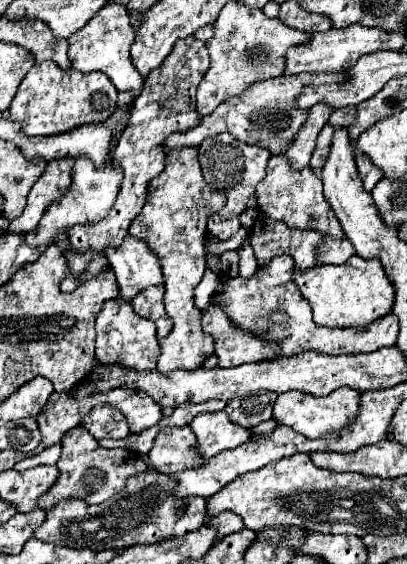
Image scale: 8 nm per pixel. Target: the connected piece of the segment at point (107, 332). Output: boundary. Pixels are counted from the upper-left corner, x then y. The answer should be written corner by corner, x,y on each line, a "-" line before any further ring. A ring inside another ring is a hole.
108,301
96,317
96,359
104,365
122,365
136,371
154,371
160,357
156,327
152,321
134,313
130,303
116,305

